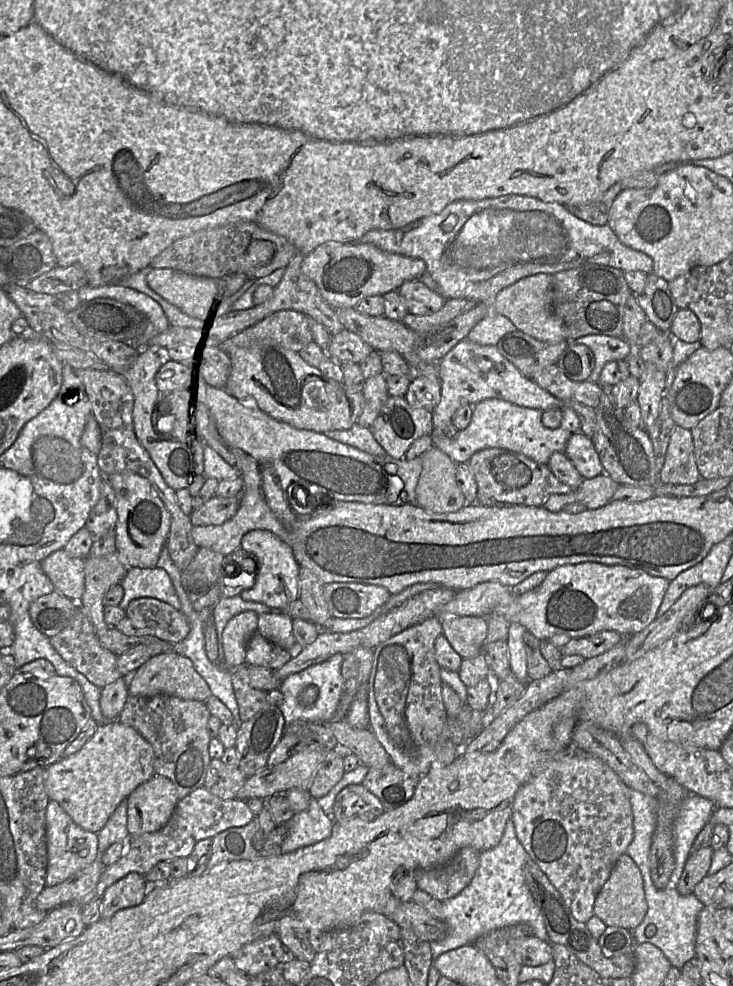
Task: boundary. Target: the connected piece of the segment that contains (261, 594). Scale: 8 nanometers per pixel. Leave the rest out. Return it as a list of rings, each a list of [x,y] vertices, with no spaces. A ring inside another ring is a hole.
[[[253,530],[244,535],[241,548],[256,563],[256,576],[253,586],[242,591],[245,601],[267,605],[273,611],[284,612],[289,605],[299,598],[299,568],[292,549],[273,533],[266,530]]]

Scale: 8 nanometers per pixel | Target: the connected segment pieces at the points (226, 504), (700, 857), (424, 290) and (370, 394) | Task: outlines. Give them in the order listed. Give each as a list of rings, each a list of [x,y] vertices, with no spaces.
[[[240,496],[212,497],[190,515],[191,523],[196,526],[220,525],[231,519],[239,509]]]
[[[709,845],[693,850],[690,853],[677,882],[677,891],[679,894],[692,894],[695,886],[708,875],[713,852],[713,848]]]
[[[420,280],[406,281],[397,291],[404,298],[408,312],[412,315],[434,314],[441,310],[447,301]]]
[[[383,373],[367,379],[363,388],[364,406],[357,423],[370,428],[387,401],[387,376]]]

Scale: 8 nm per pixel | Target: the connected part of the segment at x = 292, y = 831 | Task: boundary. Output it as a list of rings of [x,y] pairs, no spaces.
[[[311,798],[306,810],[295,813],[286,823],[287,835],[281,844],[282,853],[313,845],[331,836],[334,820]]]

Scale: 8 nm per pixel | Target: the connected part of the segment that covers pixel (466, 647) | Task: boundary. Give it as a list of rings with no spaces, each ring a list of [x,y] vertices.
[[[443,617],[442,627],[443,635],[463,659],[473,658],[482,653],[487,644],[487,617]]]

